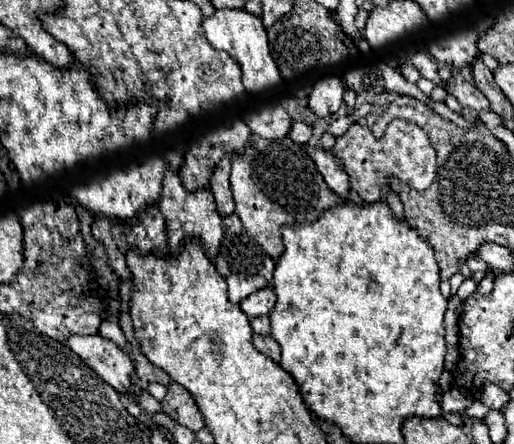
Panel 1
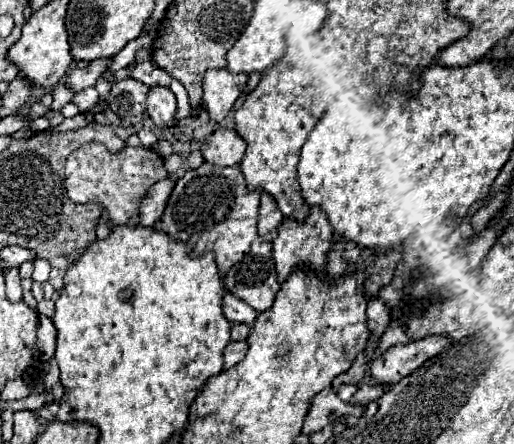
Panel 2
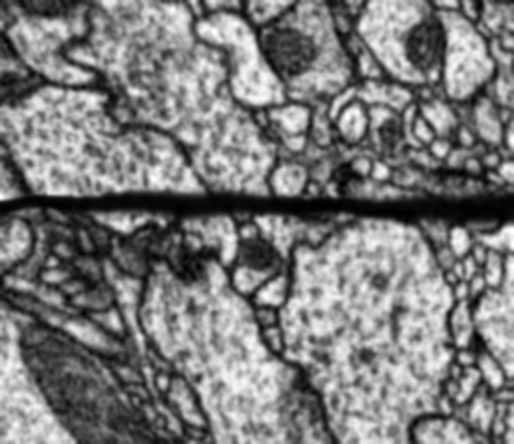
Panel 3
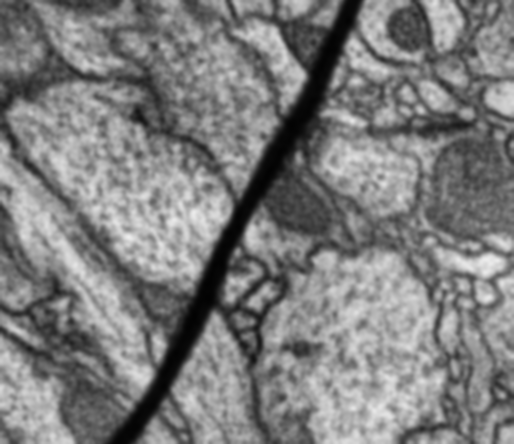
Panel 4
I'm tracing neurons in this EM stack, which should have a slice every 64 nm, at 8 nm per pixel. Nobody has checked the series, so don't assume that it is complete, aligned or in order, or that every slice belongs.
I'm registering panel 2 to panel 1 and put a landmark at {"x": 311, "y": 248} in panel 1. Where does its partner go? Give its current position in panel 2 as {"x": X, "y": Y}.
{"x": 187, "y": 263}

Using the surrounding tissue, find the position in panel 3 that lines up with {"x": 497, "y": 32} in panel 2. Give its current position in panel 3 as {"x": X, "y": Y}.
{"x": 23, "y": 52}

